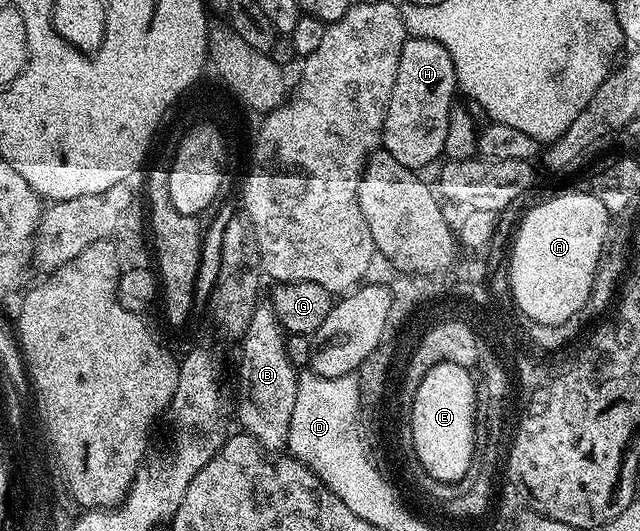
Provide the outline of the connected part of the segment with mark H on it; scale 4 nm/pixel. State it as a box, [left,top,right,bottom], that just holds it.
[383,36,458,170]

